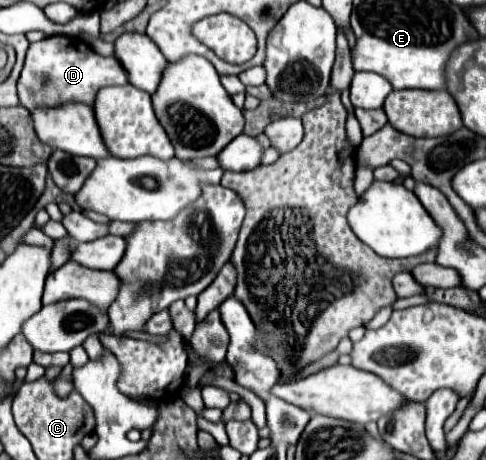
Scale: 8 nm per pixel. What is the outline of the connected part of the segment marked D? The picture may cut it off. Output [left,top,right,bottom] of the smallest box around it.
[18,36,126,110]

